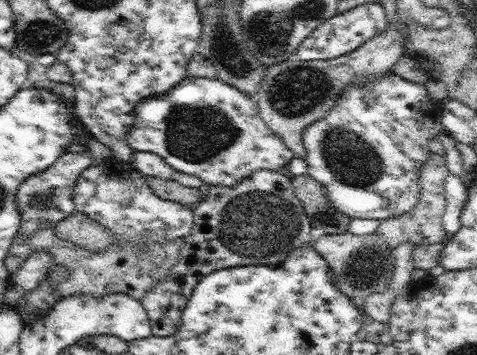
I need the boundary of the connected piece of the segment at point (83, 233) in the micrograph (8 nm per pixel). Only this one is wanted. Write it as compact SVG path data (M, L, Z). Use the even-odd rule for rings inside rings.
M79 211L57 223L55 230L63 240L67 239L89 252L103 252L103 249L116 242L99 222Z

